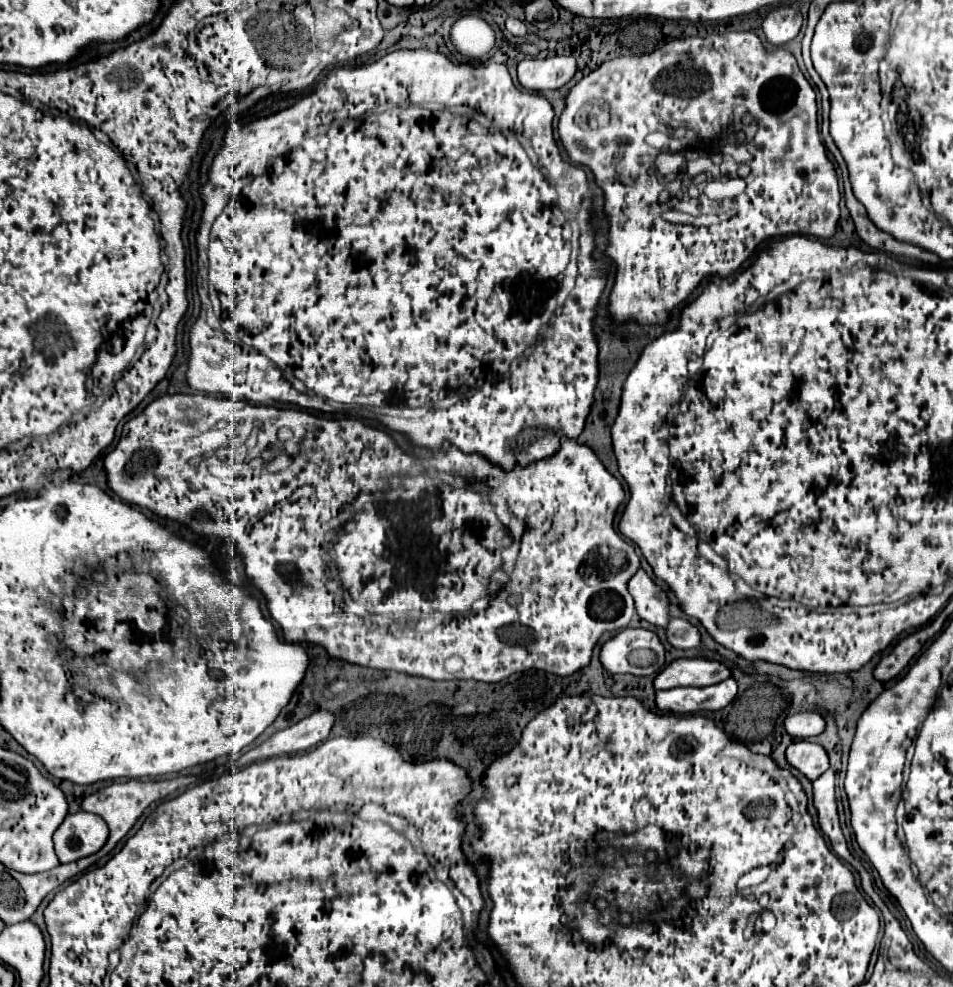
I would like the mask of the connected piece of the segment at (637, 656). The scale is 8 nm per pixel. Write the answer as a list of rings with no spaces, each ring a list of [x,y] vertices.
[[[627,627],[603,643],[599,661],[609,673],[655,675],[665,665],[665,649],[653,631]]]

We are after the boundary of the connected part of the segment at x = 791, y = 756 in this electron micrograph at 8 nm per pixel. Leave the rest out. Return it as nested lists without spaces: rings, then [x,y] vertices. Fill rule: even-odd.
[[[797,741],[787,747],[787,763],[801,771],[809,781],[815,781],[829,769],[829,757],[821,745],[809,741]]]

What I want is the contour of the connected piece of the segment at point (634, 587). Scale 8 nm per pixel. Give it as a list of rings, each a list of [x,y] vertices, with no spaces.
[[[639,569],[631,581],[627,583],[629,587],[629,593],[635,601],[635,611],[641,619],[657,625],[657,627],[665,627],[667,621],[669,621],[669,613],[667,613],[667,607],[669,607],[669,599],[667,595],[649,579],[649,575]]]

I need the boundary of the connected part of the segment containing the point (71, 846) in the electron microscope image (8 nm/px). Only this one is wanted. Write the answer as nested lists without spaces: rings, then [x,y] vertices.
[[[85,811],[67,815],[53,835],[57,857],[61,863],[89,857],[105,845],[107,835],[107,823],[101,817]]]

